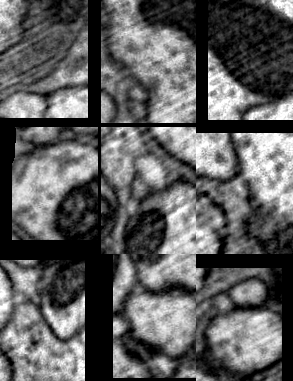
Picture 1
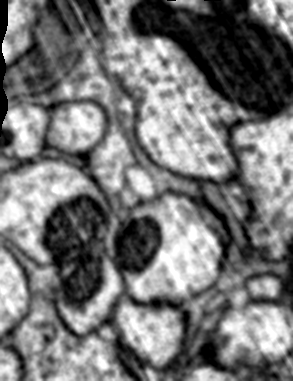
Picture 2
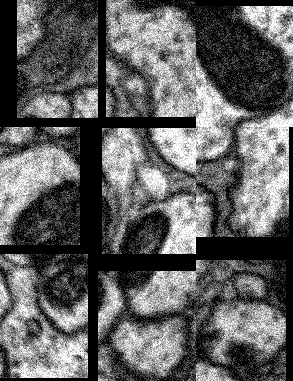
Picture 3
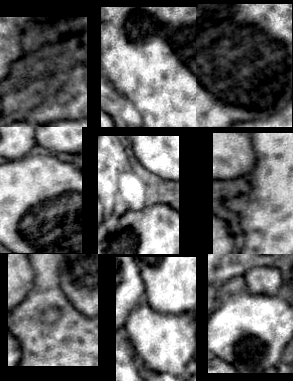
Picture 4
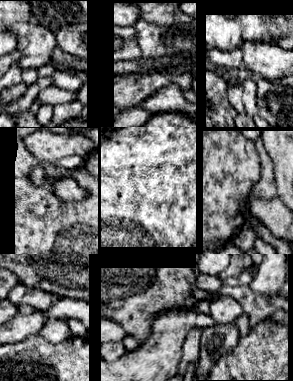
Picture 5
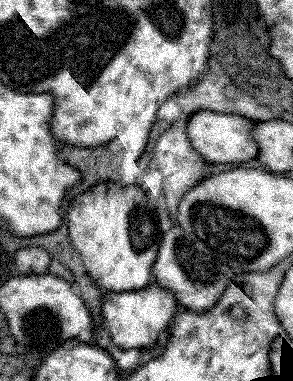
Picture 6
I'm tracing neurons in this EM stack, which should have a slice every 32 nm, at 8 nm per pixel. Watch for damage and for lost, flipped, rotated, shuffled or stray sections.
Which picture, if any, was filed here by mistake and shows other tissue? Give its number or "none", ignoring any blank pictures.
5

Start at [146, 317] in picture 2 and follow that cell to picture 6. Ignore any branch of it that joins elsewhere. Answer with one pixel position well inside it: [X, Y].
[134, 319]

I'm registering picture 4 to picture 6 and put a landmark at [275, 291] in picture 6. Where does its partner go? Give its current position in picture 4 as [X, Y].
[32, 264]

